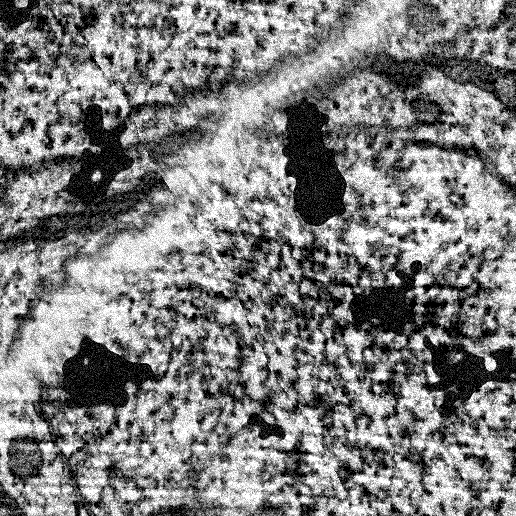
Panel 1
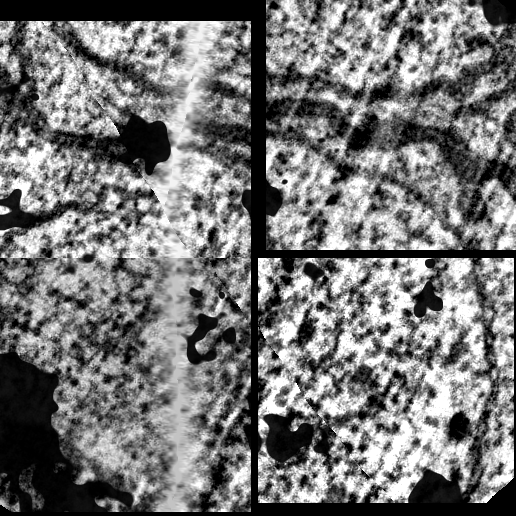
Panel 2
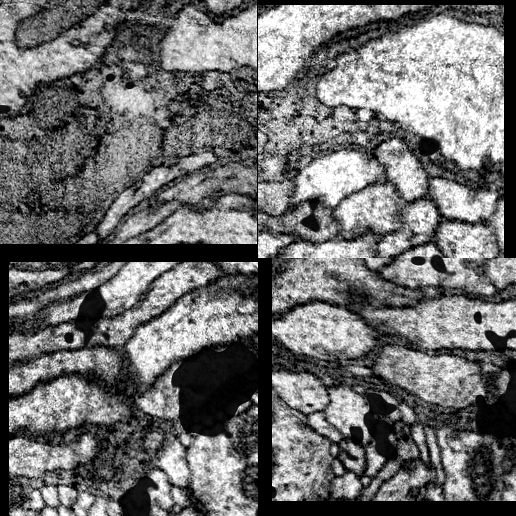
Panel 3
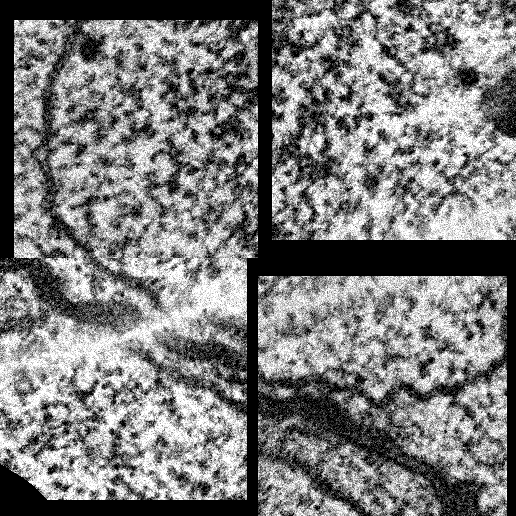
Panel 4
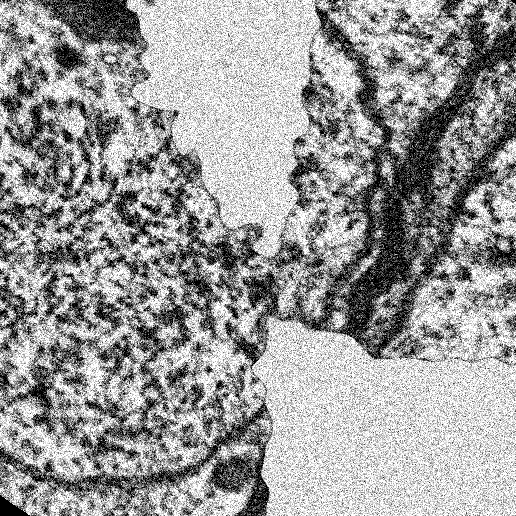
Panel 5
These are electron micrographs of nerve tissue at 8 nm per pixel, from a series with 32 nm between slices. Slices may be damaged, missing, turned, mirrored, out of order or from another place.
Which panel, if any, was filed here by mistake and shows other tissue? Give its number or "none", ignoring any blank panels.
3

